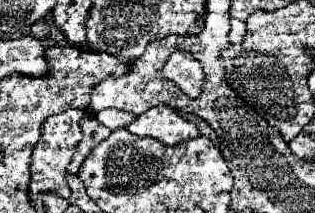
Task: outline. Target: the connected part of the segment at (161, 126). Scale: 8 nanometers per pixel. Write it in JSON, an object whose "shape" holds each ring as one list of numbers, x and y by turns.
{"shape":[[164,104,140,114,138,120,128,126,128,130,136,136,150,136,170,146,180,144,182,140,190,140,190,136,200,136,198,128,188,122,182,112]]}

